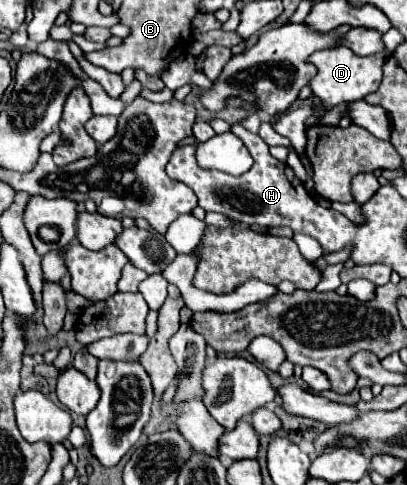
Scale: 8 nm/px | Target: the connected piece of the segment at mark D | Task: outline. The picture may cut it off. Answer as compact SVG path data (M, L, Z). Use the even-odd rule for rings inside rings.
M332 47L332 49L316 51L308 57L308 63L316 65L316 69L318 69L314 79L310 81L310 87L312 87L314 95L330 107L364 99L366 95L370 95L378 89L380 79L382 79L382 65L384 65L388 55L390 55L388 51L380 51L376 55L358 57L350 49L344 49L344 47Z

